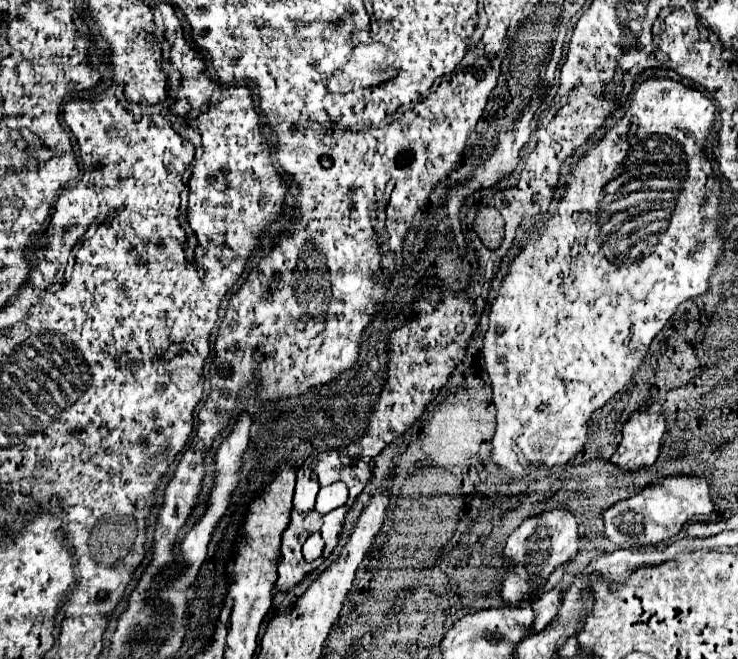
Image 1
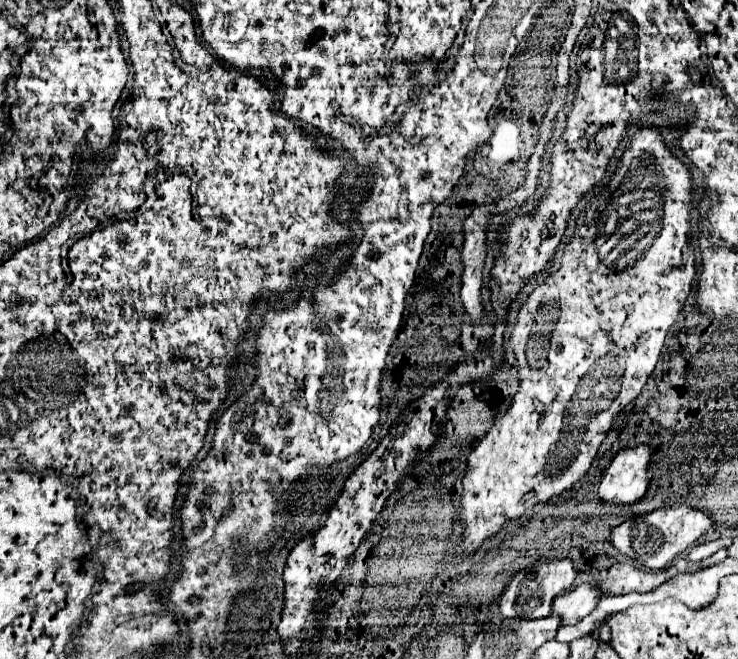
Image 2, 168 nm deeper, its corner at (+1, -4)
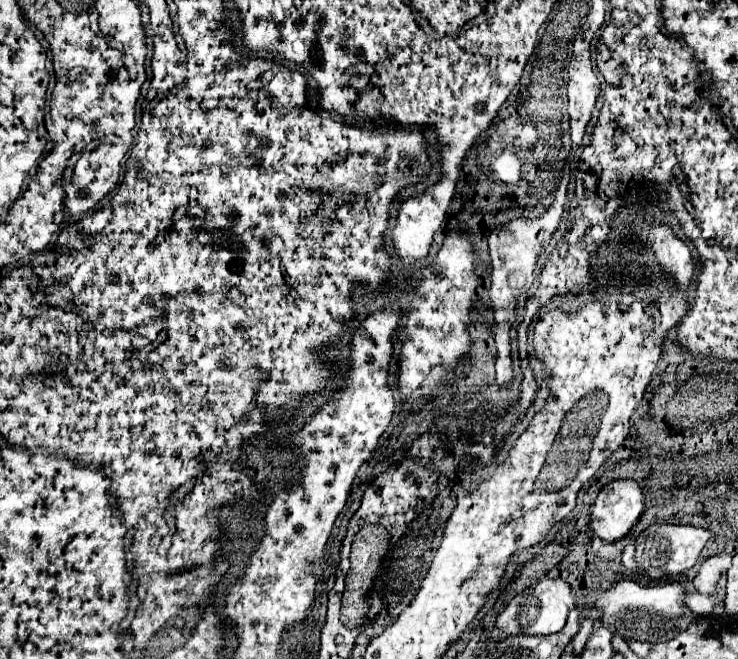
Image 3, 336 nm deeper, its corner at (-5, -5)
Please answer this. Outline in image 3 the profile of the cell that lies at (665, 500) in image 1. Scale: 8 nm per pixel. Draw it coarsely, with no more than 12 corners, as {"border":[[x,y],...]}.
{"border":[[654,524],[622,552],[626,570],[662,578],[690,570],[712,534]]}

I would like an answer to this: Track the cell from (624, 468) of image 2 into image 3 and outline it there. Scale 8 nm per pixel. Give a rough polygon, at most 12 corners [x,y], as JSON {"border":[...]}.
{"border":[[634,480],[602,488],[588,536],[624,538],[644,508]]}

